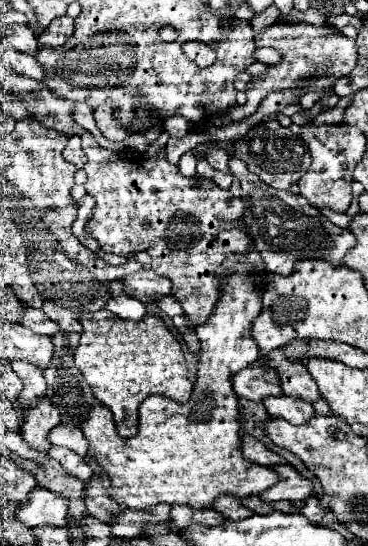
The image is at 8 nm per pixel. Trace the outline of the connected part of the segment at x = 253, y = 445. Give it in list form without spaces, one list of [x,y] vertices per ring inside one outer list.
[[[241,434],[241,452],[243,452],[243,458],[247,458],[253,464],[261,464],[261,466],[275,466],[275,464],[285,462],[279,454],[265,448],[263,442],[255,440],[249,434]]]

